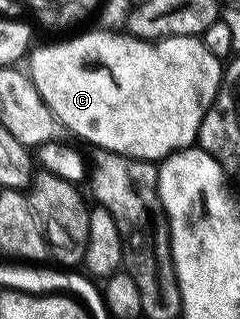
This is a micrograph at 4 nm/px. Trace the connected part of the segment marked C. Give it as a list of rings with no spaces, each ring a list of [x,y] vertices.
[[[94,29],[91,33],[82,33],[79,37],[72,38],[71,41],[54,41],[51,45],[40,46],[39,49],[37,47],[31,48],[28,53],[29,61],[28,76],[30,81],[36,87],[40,99],[44,99],[44,103],[52,111],[55,121],[65,132],[67,129],[68,132],[75,133],[80,140],[95,145],[93,147],[95,150],[119,153],[132,159],[155,163],[161,163],[168,155],[172,155],[181,149],[189,149],[197,142],[202,120],[214,103],[214,97],[218,94],[218,88],[222,85],[224,72],[224,65],[220,58],[212,55],[212,51],[208,51],[197,37],[165,37],[159,41],[145,41],[139,37],[132,37],[125,31],[109,33],[106,29]]]

